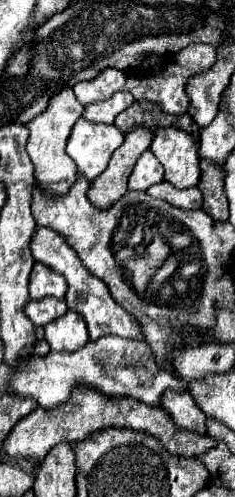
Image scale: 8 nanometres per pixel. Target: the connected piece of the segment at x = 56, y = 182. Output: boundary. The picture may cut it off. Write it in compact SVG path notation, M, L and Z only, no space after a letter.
M63 89L51 97L51 103L47 105L47 109L39 117L35 117L35 121L27 123L27 129L29 129L27 153L35 165L35 181L37 181L39 189L51 197L67 193L77 179L75 177L77 165L65 153L65 145L67 145L67 139L69 139L69 133L71 133L75 121L81 117L83 109L85 107L77 101L73 89Z

